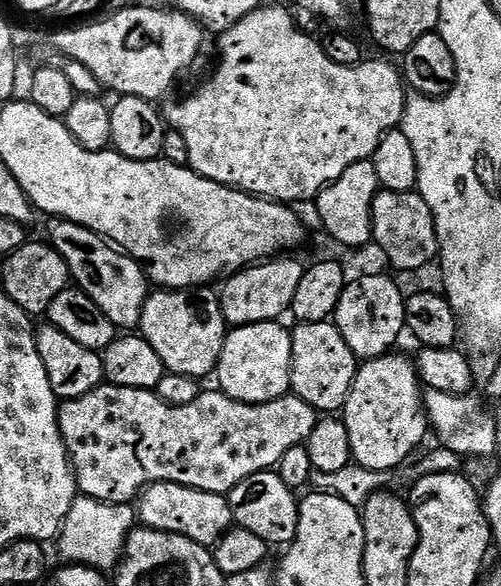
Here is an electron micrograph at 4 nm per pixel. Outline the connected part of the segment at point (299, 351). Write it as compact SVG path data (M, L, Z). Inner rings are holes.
M323 320L309 324L297 323L292 333L292 387L291 395L302 398L320 414L341 411L352 389L358 361L346 346L346 338L336 329L335 323Z

